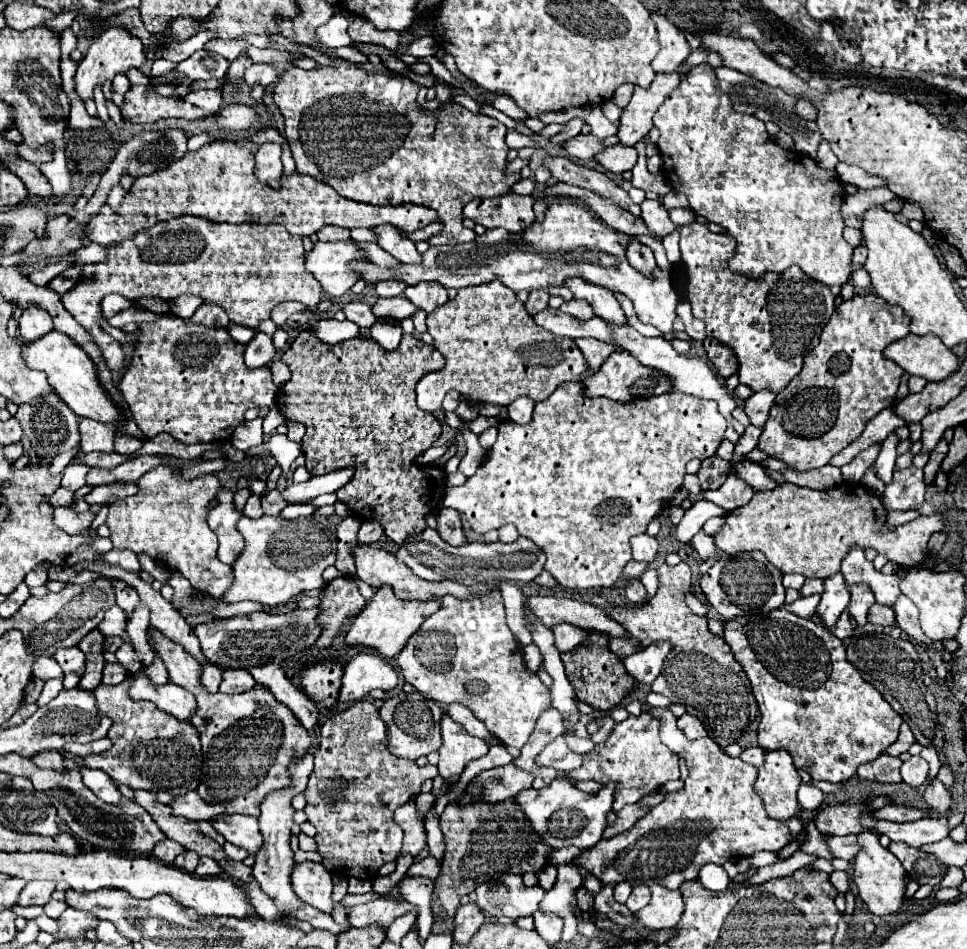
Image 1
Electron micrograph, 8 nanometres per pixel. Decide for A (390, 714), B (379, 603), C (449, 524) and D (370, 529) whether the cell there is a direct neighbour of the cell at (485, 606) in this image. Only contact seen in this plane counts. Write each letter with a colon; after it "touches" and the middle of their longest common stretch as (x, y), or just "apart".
A: touches (429, 698)
B: touches (417, 629)
C: apart
D: apart

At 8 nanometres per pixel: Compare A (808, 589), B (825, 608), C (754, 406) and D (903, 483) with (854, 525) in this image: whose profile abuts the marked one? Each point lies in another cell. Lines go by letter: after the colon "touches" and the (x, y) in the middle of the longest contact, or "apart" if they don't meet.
A: touches (814, 577)
B: touches (832, 575)
C: apart
D: touches (883, 504)

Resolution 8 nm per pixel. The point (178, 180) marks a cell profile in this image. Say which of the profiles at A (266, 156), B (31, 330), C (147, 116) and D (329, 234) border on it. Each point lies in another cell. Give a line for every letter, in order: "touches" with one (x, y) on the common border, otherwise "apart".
A: touches (253, 169)
B: apart
C: apart
D: touches (334, 225)

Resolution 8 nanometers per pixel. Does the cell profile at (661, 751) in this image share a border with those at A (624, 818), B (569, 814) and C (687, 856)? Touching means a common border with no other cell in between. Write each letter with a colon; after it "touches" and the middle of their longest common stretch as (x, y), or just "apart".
A: touches (626, 804)
B: touches (614, 792)
C: touches (659, 733)

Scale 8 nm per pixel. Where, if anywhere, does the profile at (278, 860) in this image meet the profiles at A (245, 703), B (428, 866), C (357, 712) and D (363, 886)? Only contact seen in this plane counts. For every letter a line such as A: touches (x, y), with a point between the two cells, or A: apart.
A: touches (284, 787)
B: apart
C: touches (311, 772)
D: apart

